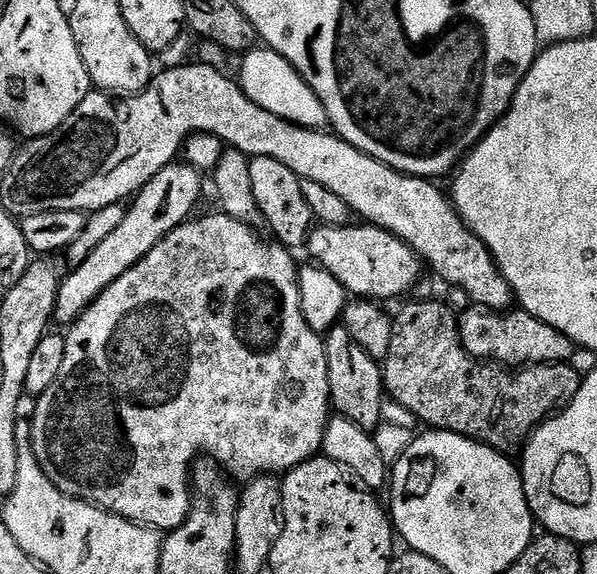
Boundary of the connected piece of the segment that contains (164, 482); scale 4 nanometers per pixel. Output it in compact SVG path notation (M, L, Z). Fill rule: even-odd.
M215 213L216 215L204 215L201 219L197 217L189 218L188 222L183 223L180 227L175 227L165 239L158 241L158 245L154 245L154 249L150 249L150 253L146 253L146 257L142 257L142 261L138 261L138 265L134 265L126 273L122 273L122 277L118 277L118 281L114 281L114 285L110 285L106 290L97 297L85 311L80 314L80 318L67 328L64 340L66 341L66 358L62 360L62 369L58 372L58 378L54 380L54 385L50 385L50 389L46 389L46 393L42 393L35 400L36 408L30 414L30 422L32 425L32 452L38 461L38 465L42 467L42 473L46 473L46 477L50 477L52 484L63 493L75 499L81 499L84 503L95 503L97 507L102 507L106 511L113 511L115 515L121 515L123 519L128 519L132 523L141 523L143 527L153 527L155 531L167 533L178 529L186 521L186 517L192 511L192 488L190 486L190 476L192 473L192 464L201 457L207 457L213 463L219 463L221 468L233 480L247 481L256 479L259 475L270 475L273 473L287 473L293 467L297 467L299 463L319 456L322 451L324 434L327 431L327 425L330 420L330 408L332 407L332 398L330 397L330 373L326 369L326 349L321 332L310 329L310 325L306 321L306 317L302 313L302 301L300 300L300 272L298 263L292 260L293 252L287 247L281 247L275 241L269 241L267 238L259 239L257 228L248 227L242 221L234 221L234 217L223 213Z

